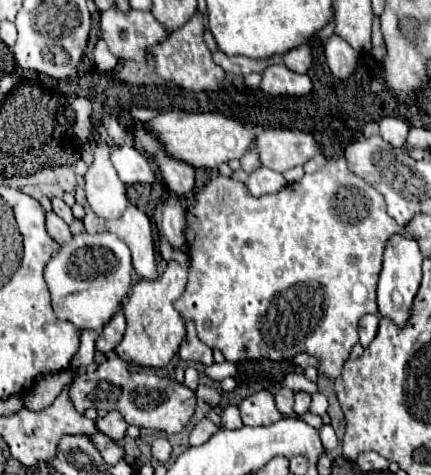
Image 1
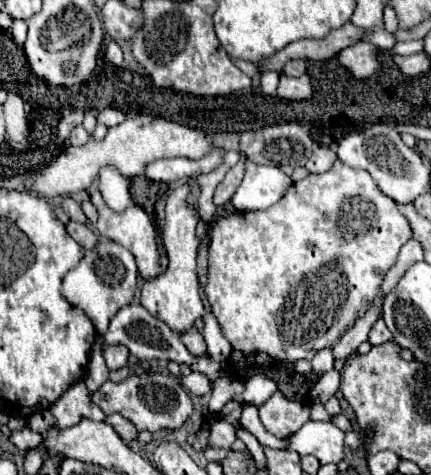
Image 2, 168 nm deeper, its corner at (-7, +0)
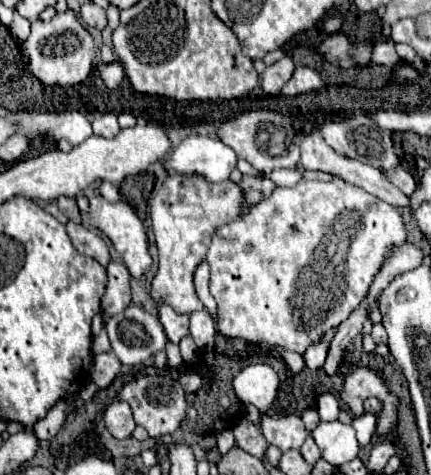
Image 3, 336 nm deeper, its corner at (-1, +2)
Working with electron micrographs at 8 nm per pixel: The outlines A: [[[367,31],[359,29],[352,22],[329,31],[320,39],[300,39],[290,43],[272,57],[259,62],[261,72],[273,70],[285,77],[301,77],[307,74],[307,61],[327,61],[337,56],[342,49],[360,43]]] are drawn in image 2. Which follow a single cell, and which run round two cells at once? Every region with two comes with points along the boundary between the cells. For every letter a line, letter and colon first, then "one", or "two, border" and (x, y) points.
A: two, border (306, 61), (302, 58), (292, 58), (283, 65), (281, 73)

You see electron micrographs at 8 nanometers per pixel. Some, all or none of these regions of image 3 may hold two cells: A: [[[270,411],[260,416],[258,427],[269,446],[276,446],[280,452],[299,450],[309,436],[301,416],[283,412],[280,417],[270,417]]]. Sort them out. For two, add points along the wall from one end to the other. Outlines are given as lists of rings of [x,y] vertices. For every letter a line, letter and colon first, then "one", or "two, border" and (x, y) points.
A: one

